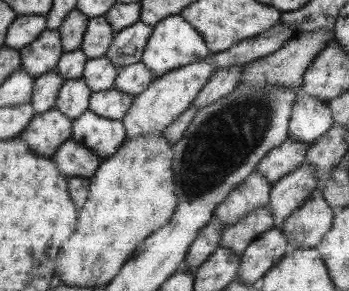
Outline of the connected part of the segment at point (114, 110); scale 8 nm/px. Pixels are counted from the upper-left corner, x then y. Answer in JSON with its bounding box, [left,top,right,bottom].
[88,87,134,120]

